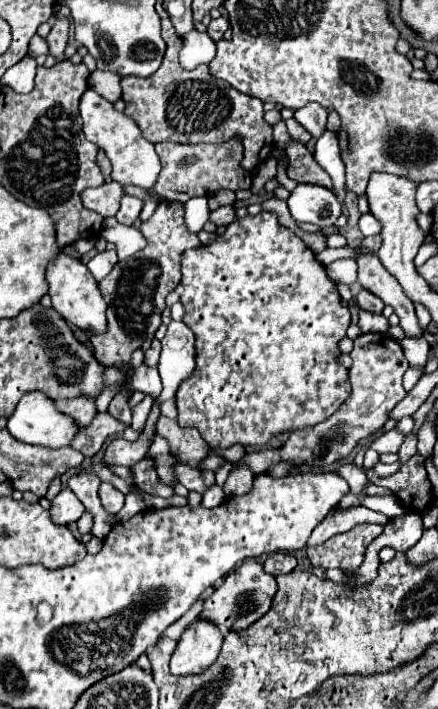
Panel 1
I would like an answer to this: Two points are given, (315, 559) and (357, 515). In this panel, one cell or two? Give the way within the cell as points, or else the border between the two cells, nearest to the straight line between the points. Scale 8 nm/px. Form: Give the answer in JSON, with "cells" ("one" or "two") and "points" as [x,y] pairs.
{"cells":"two","points":[[307,547],[323,544],[335,535],[349,532],[352,528],[362,524],[377,524],[383,527]]}

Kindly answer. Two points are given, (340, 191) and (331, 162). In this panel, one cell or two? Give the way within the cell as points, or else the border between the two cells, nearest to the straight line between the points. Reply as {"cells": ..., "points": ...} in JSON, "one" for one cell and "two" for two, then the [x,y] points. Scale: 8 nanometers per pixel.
{"cells":"one","points":[[338,177]]}

